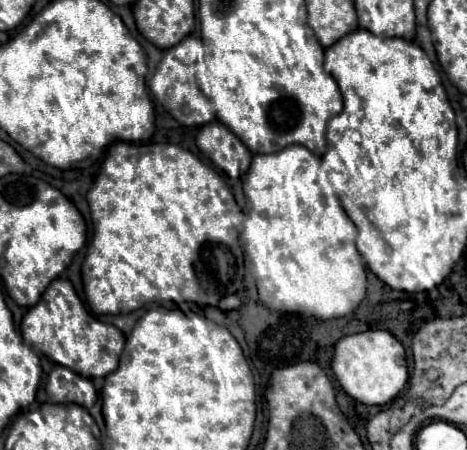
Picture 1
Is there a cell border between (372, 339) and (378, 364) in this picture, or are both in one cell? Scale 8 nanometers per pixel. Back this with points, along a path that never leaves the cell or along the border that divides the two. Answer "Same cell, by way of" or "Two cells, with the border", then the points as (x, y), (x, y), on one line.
Same cell, by way of (384, 350)

